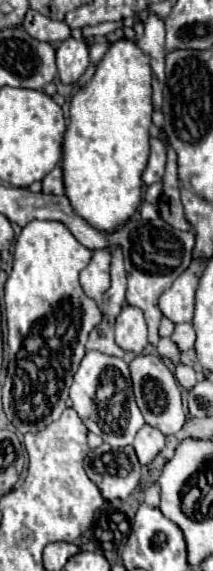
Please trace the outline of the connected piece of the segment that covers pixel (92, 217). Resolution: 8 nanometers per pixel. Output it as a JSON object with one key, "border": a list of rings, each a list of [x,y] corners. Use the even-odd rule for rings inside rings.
{"border":[[[115,41],[105,57],[99,61],[99,67],[93,79],[83,85],[71,99],[69,109],[69,127],[63,135],[63,185],[65,195],[73,211],[83,217],[91,227],[103,233],[115,231],[123,225],[141,205],[141,173],[149,157],[149,127],[151,127],[151,67],[147,55],[135,45],[135,41]]]}

